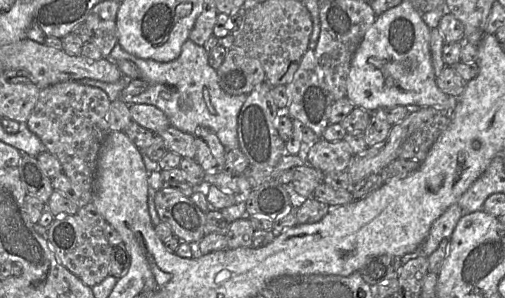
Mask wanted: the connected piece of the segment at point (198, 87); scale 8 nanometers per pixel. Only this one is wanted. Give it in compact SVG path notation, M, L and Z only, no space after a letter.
M187 39L182 45L178 58L169 62L139 58L126 52L118 43L106 58L109 61L128 60L136 64L141 79L148 83L148 88L135 96L121 97L121 101L131 104L149 104L156 106L167 116L175 128L195 134L199 126L213 131L226 149L239 148L237 124L238 115L247 95L226 94L219 85L217 71L208 62L209 53L203 46Z

